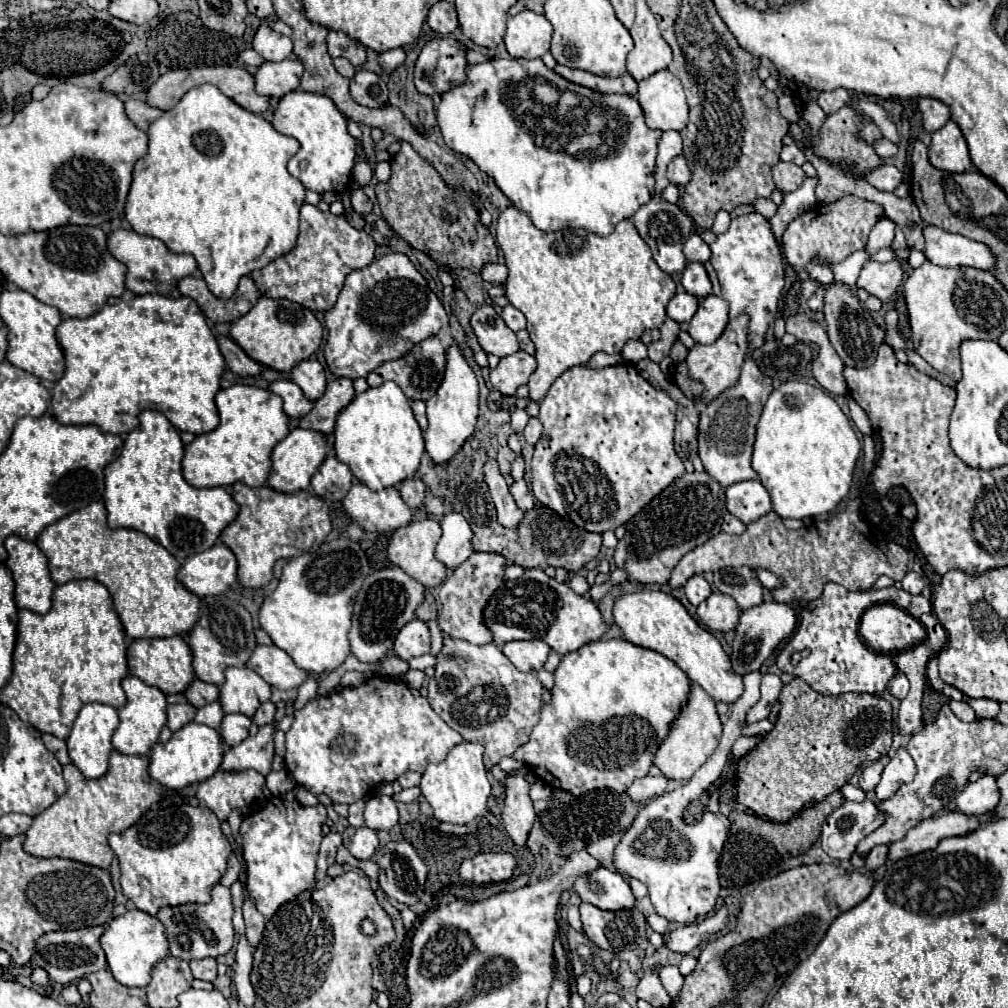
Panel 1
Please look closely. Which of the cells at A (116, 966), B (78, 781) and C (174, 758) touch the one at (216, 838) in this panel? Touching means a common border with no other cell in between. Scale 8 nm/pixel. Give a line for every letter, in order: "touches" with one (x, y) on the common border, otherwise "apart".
A: touches (143, 911)
B: touches (122, 831)
C: apart

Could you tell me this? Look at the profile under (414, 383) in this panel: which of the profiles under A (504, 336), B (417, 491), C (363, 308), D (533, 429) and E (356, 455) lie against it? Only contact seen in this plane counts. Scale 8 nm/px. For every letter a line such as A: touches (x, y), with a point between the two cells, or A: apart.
A: apart
B: apart
C: touches (401, 356)
D: apart
E: touches (396, 384)

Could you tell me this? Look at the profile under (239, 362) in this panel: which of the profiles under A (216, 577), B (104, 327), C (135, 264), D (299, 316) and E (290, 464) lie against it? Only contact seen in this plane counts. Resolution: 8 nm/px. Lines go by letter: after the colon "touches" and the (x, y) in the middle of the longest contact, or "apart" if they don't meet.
A: apart
B: touches (221, 353)
C: apart
D: touches (246, 352)
E: apart

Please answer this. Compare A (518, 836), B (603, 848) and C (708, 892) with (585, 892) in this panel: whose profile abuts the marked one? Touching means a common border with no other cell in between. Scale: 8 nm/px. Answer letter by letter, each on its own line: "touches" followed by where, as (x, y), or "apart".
A: apart
B: touches (609, 868)
C: touches (622, 875)

